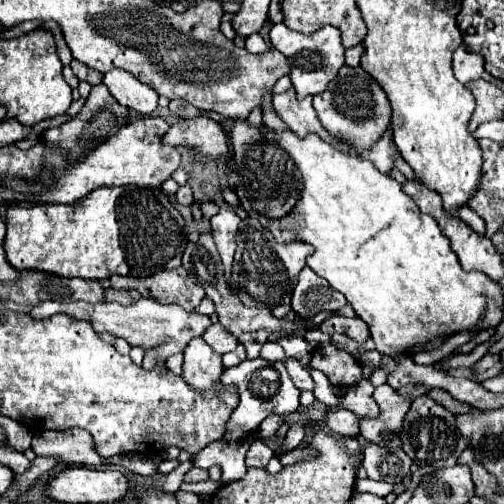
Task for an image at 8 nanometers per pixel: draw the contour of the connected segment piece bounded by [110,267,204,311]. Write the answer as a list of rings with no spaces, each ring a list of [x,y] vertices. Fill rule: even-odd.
[[[184,267],[164,269],[150,277],[110,277],[114,289],[136,289],[144,297],[152,297],[160,303],[176,303],[186,311],[194,311],[204,299],[202,287],[198,287]]]

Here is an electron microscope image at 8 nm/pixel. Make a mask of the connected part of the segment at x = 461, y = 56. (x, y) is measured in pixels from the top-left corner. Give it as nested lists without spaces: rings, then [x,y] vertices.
[[[458,47],[454,53],[454,73],[460,83],[468,83],[474,79],[480,79],[484,73],[484,57],[478,53],[466,51],[466,47]]]

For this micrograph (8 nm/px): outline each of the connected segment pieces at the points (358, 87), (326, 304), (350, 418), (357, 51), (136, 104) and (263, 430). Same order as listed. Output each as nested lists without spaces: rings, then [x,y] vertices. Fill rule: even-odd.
[[[344,65],[338,77],[328,85],[328,89],[320,95],[314,95],[314,109],[322,121],[322,125],[342,141],[350,143],[356,149],[370,147],[376,139],[386,131],[390,123],[390,105],[380,89],[380,85],[362,69]]]
[[[304,267],[298,277],[298,285],[292,293],[292,309],[302,317],[310,319],[320,311],[336,311],[346,305],[346,297],[332,289],[326,279],[316,275],[310,267]]]
[[[336,411],[328,415],[328,429],[336,435],[348,435],[348,437],[358,437],[360,435],[360,417],[354,415],[352,411]]]
[[[362,43],[346,49],[346,63],[348,63],[348,65],[360,65],[362,53],[364,53],[364,45],[362,45]]]
[[[110,69],[108,73],[104,73],[102,83],[120,105],[134,109],[140,115],[152,115],[158,107],[158,93],[150,85],[140,83],[138,79],[134,79],[134,75],[122,69]]]
[[[278,415],[266,417],[266,421],[260,425],[260,439],[270,439],[270,437],[274,437],[274,433],[278,431],[280,425],[282,425],[282,417],[278,417]]]

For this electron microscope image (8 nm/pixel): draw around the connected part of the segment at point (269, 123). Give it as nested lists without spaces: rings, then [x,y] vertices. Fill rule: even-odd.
[[[264,99],[264,125],[268,129],[280,129],[280,131],[288,131],[288,127],[284,125],[284,121],[272,111],[270,99]]]

